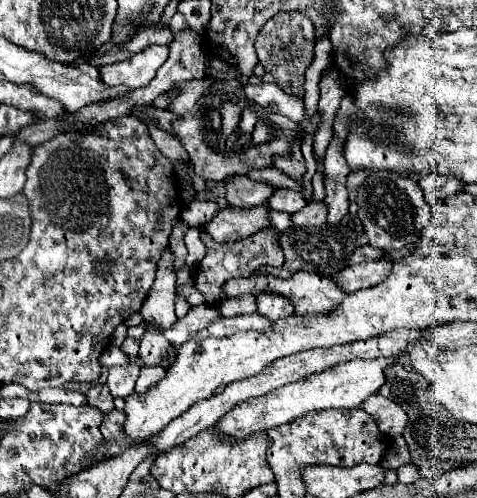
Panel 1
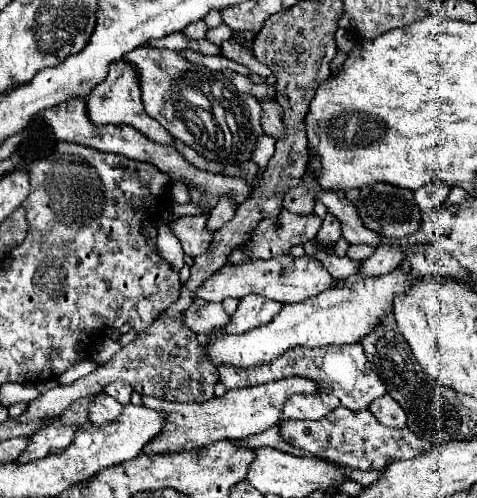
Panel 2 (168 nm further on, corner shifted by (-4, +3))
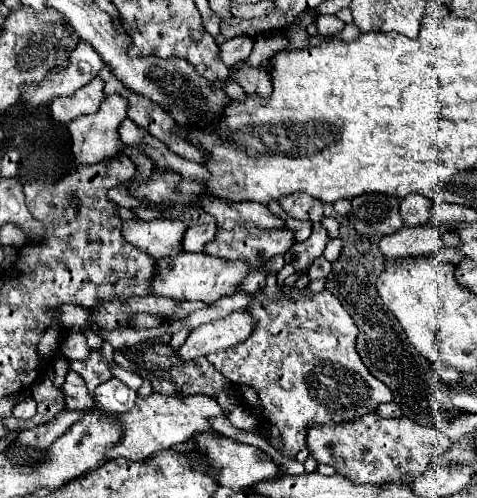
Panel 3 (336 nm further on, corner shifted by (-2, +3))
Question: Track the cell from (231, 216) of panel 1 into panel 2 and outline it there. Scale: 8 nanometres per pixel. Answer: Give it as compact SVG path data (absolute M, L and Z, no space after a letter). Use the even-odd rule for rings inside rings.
M206 214L184 216L170 222L172 234L180 240L184 252L192 258L204 254L212 242L212 232L206 230Z

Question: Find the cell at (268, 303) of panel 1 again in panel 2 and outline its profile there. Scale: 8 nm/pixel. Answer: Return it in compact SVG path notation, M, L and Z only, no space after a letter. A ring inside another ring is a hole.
M246 296L244 300L240 300L236 312L232 314L228 328L224 328L224 332L214 332L212 336L208 336L208 344L226 334L244 334L252 328L264 326L280 312L280 308L280 302L264 300L264 296Z

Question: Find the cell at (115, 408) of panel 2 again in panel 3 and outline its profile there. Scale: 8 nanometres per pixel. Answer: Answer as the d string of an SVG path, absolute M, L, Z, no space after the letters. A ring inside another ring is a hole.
M74 370L68 372L66 382L62 384L62 392L66 398L66 408L74 410L74 412L90 412L96 410L96 402L90 396L84 380L80 374L76 374Z

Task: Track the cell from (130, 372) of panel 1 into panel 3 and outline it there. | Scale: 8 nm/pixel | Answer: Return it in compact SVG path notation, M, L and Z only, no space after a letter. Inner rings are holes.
M110 378L94 390L94 398L104 412L126 414L136 404L136 392L130 390L124 382Z

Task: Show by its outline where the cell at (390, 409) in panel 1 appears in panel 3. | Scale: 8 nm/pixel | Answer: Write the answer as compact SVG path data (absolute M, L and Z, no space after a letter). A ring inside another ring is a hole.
M394 402L380 404L378 410L376 410L376 414L382 416L382 418L402 418L402 410L400 410L400 406L394 404Z

